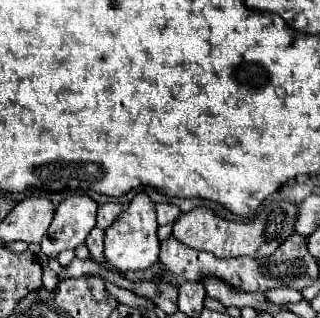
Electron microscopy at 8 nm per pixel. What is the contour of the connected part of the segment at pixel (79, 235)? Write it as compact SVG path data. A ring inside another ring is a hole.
M88 195L64 199L54 211L48 233L40 241L42 253L54 257L64 249L76 249L82 245L90 229L96 225L96 209L98 205Z

